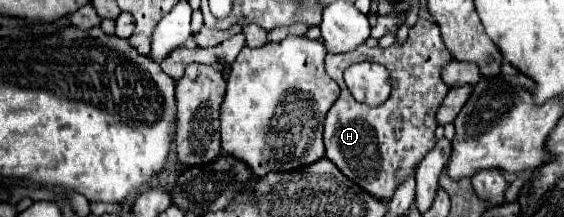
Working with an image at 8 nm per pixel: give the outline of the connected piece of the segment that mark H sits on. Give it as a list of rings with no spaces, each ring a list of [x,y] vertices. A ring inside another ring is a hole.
[[[418,21],[404,45],[390,45],[388,49],[360,45],[350,53],[328,53],[326,73],[340,85],[340,97],[330,107],[324,123],[326,157],[360,189],[380,201],[392,199],[398,185],[414,175],[418,163],[434,147],[436,137],[436,109],[446,97],[448,87],[442,83],[442,67],[452,61],[450,51],[444,47],[440,27],[432,21]],[[374,61],[390,71],[392,95],[384,105],[368,107],[354,101],[342,73],[352,63]]]

